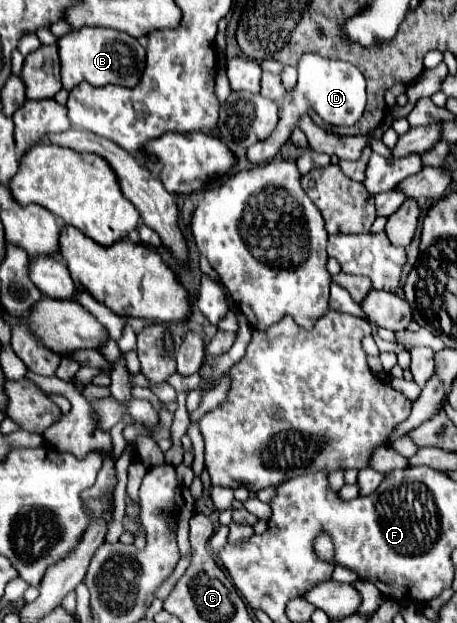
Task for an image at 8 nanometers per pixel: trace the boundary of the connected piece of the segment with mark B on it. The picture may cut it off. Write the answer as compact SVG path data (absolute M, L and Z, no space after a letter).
M83 27L79 31L71 31L57 39L59 59L61 59L61 79L63 87L71 91L81 81L91 85L123 85L135 87L143 73L145 65L145 49L137 43L135 37L127 33L119 33L115 29L103 27Z

